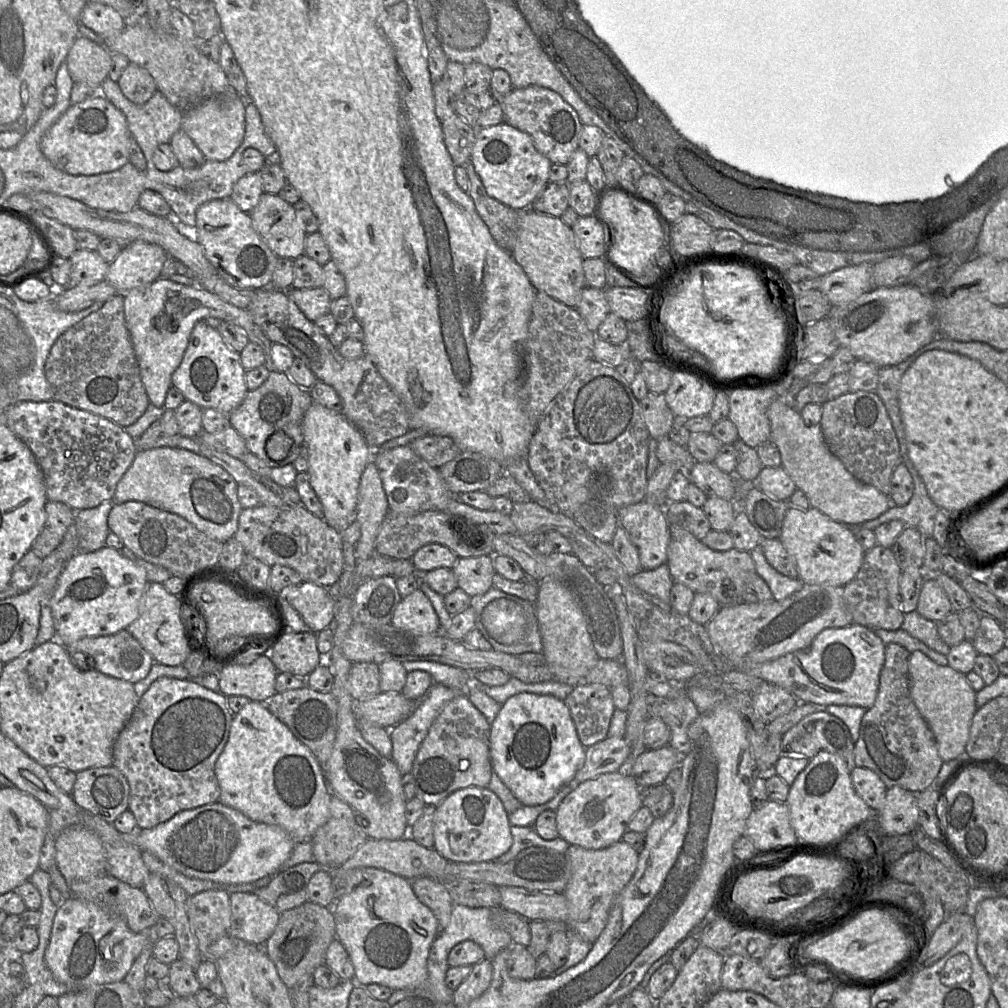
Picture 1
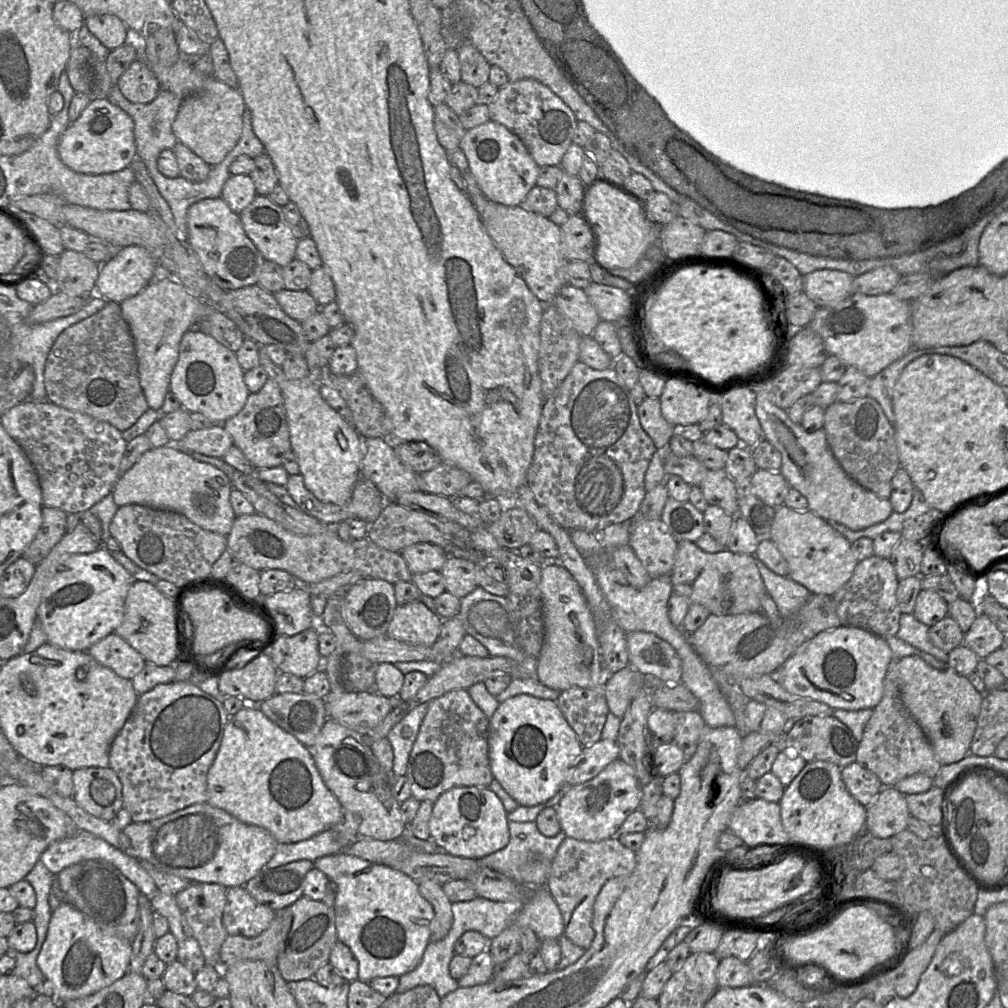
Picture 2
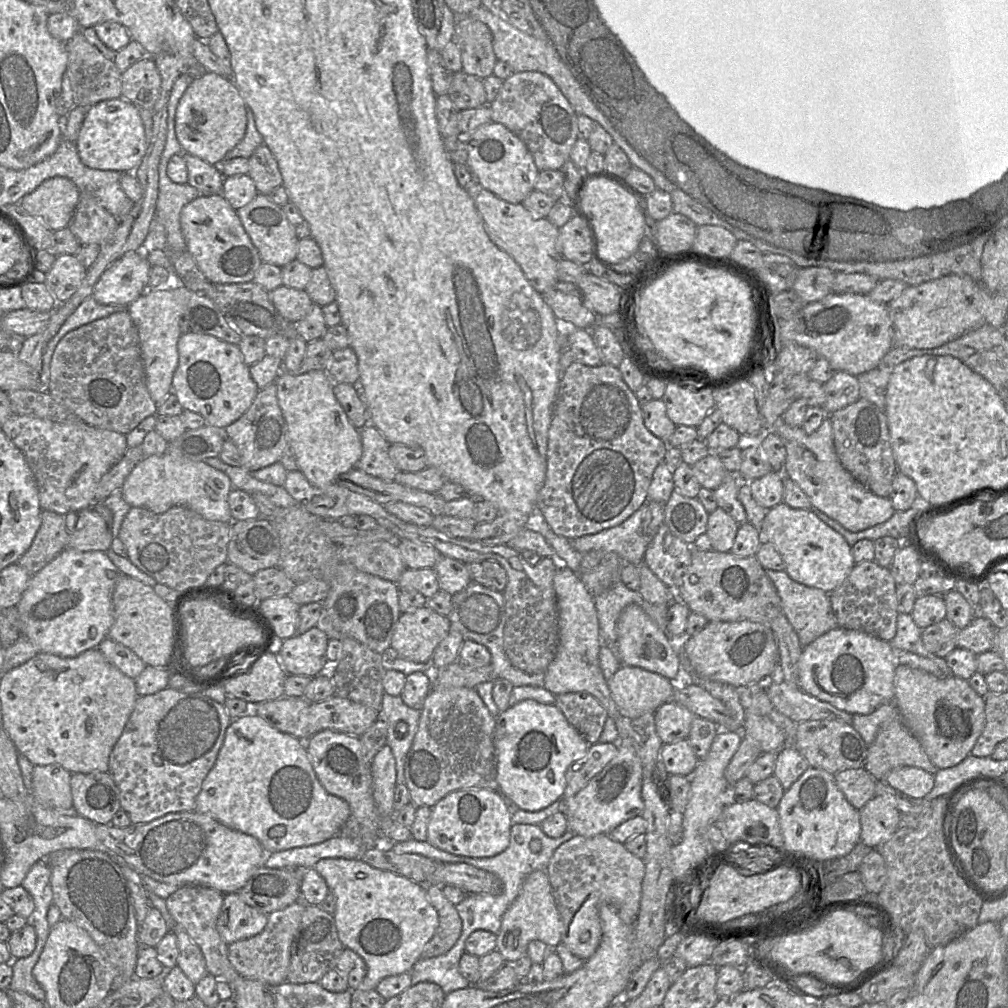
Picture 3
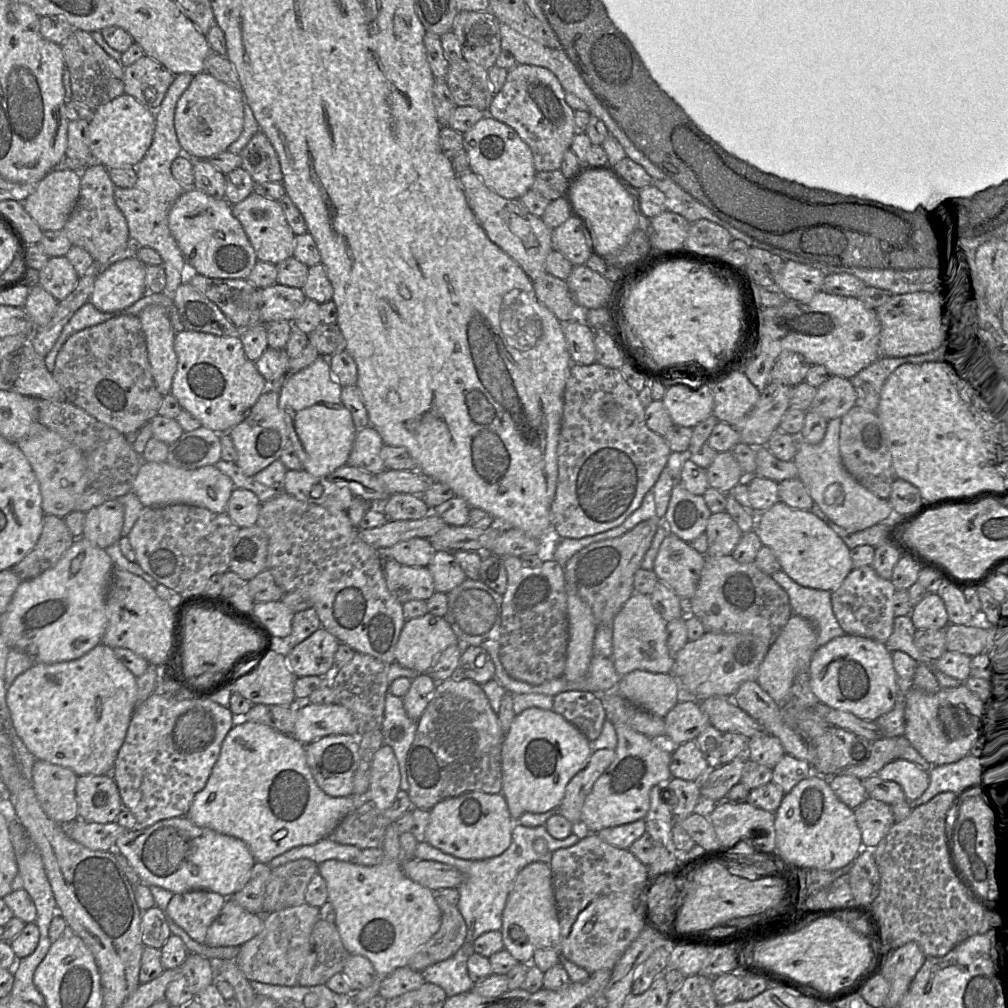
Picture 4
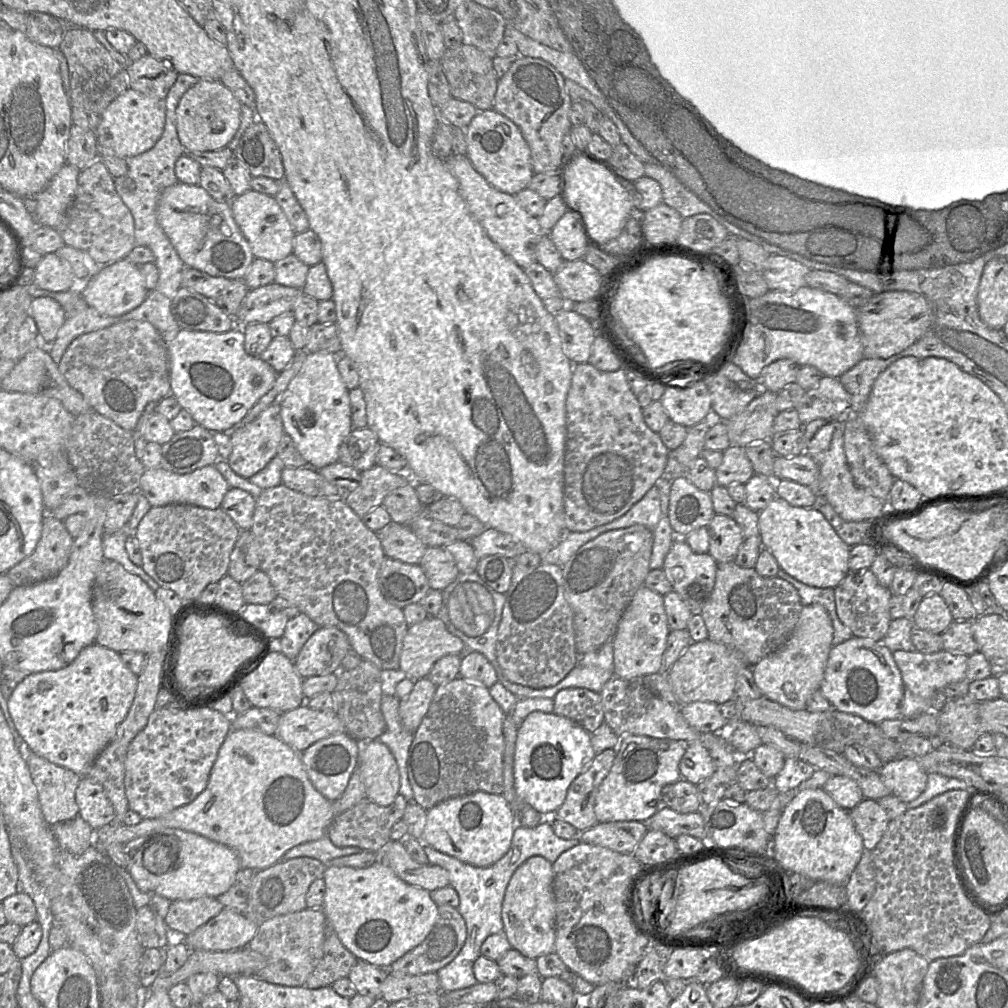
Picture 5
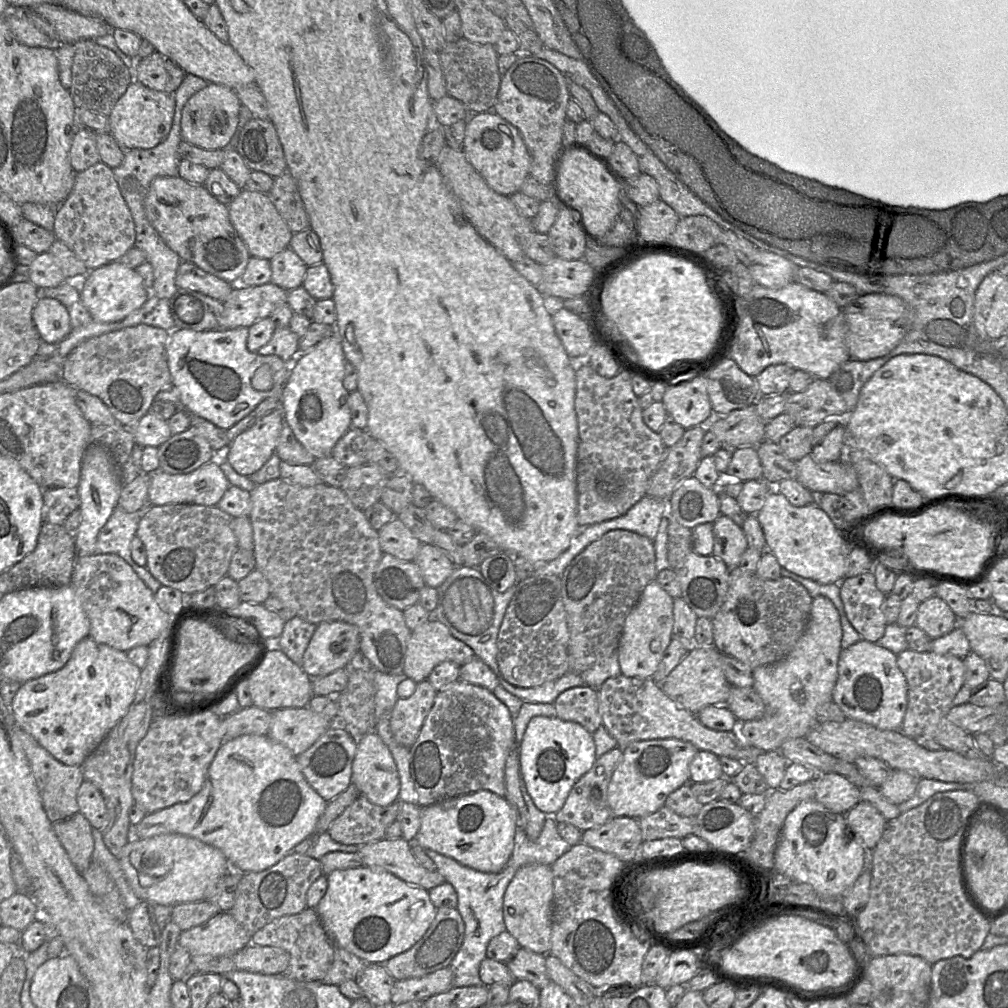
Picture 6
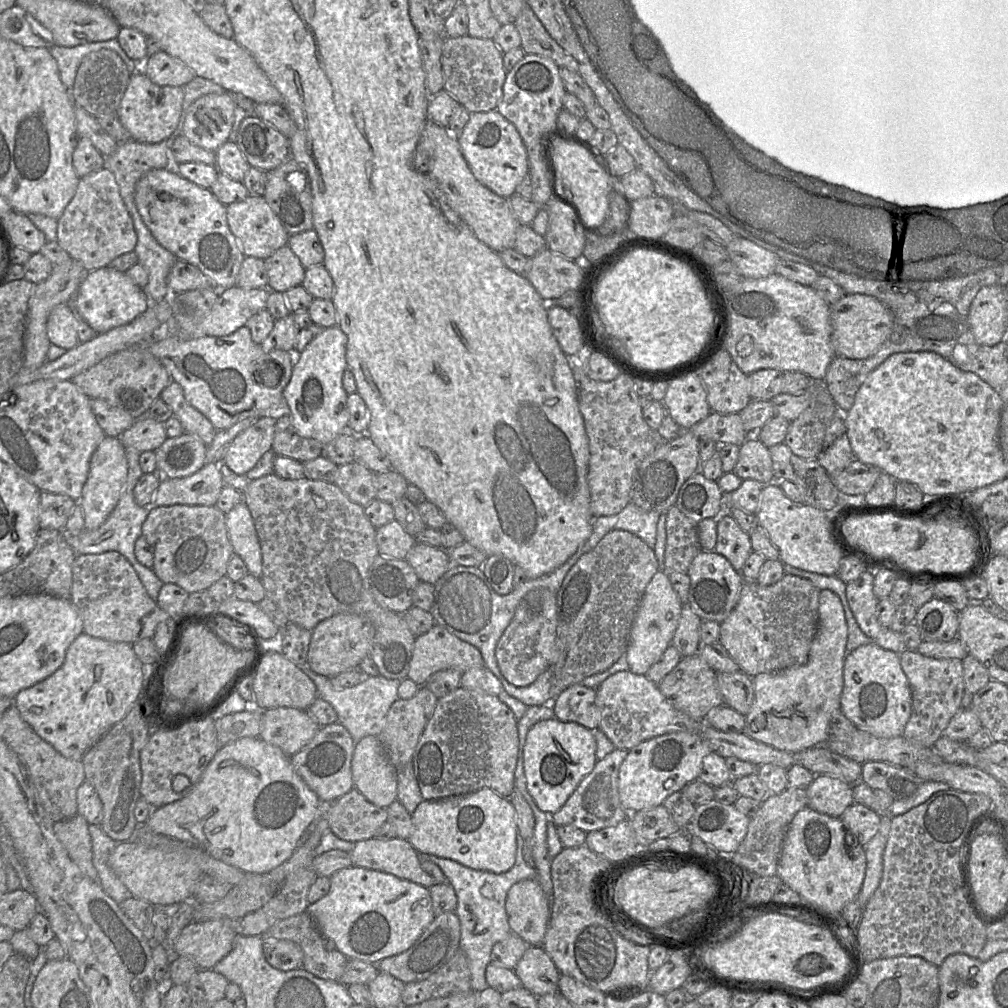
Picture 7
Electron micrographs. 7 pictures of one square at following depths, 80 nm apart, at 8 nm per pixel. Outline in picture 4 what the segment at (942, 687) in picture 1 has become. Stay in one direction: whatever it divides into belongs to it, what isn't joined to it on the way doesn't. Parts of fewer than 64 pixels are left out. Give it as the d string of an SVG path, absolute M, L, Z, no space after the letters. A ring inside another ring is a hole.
M967 684L941 688L934 694L912 688L905 697L904 736L932 766L942 766L970 756L974 746L990 733L998 730L998 716L992 711L988 698L981 698Z

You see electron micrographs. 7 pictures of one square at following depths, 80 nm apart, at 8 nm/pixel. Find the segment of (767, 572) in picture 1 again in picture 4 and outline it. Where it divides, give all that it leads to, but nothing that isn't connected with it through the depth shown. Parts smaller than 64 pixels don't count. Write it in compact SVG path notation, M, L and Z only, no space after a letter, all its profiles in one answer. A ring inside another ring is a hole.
M782 570L773 573L771 578L777 582L788 594L793 615L803 617L814 625L818 647L828 643L836 637L844 636L846 634L839 625L834 614L830 591L803 587L791 579Z

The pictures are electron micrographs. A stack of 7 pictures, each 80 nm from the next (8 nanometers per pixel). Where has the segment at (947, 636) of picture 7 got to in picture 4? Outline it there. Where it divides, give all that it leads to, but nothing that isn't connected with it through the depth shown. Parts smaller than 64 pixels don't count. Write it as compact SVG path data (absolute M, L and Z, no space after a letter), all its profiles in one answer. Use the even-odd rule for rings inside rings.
M929 593L910 613L916 629L945 629L950 623L943 599L938 593Z

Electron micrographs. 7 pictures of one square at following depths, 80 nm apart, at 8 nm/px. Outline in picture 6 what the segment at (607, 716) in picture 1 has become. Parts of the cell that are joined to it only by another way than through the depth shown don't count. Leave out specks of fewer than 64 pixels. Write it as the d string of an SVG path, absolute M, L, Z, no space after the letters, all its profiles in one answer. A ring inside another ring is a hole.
M578 686L567 689L556 698L554 706L556 717L578 723L592 734L602 725L595 688Z

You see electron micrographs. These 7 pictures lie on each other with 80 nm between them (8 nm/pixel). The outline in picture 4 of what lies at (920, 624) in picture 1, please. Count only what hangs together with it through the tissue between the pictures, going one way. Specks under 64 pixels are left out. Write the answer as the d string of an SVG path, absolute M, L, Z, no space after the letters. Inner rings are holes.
M910 615L895 617L894 628L890 637L885 642L887 648L893 651L901 651L915 659L918 664L935 667L934 660L922 654L914 643L916 628Z

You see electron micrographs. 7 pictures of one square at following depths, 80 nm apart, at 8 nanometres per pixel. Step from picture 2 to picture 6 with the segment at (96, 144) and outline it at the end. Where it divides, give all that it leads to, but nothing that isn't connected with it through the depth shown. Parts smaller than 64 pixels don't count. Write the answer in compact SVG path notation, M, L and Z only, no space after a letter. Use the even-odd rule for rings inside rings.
M133 78L109 118L109 134L124 149L151 149L168 136L175 111L174 93L152 90Z

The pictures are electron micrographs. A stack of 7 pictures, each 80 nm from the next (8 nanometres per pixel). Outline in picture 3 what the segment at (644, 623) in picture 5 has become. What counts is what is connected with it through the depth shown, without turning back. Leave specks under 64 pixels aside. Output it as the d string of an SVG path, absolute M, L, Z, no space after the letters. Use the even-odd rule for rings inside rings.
M629 604L620 613L616 625L615 648L622 665L642 668L674 680L679 673L679 656L669 642L669 635L637 604Z

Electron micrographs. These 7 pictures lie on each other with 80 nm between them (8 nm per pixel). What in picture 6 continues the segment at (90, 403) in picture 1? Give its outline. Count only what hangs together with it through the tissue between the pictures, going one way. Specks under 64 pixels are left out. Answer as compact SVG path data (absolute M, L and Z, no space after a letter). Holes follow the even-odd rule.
M138 324L89 338L65 358L62 380L101 399L119 424L133 428L150 411L156 395L172 386L166 350L168 335L162 328Z

